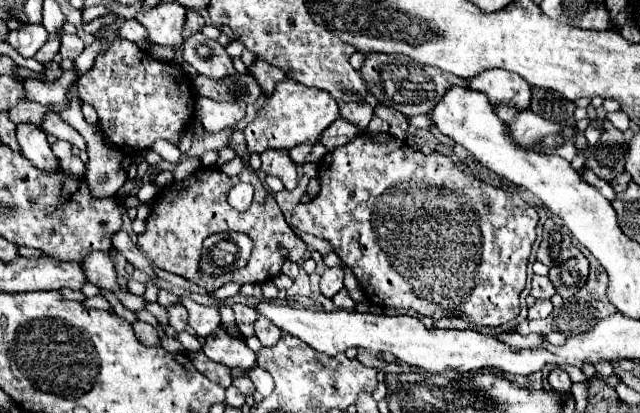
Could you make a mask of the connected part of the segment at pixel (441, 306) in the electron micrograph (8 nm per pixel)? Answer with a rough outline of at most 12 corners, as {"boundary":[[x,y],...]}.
{"boundary":[[358,133],[292,227],[374,305],[518,317],[538,213]]}

